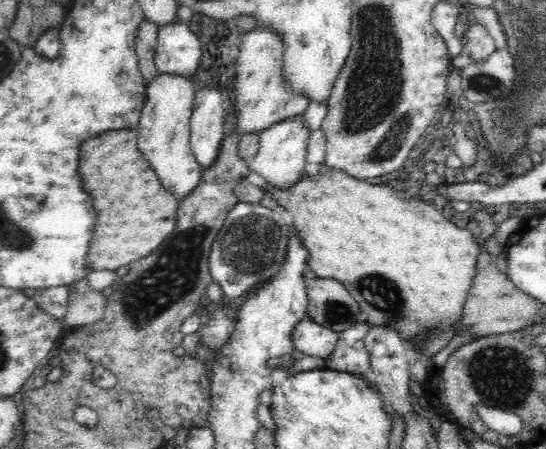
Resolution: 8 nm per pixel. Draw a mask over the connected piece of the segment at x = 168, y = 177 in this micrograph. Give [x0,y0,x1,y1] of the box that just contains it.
[136,74,203,201]

